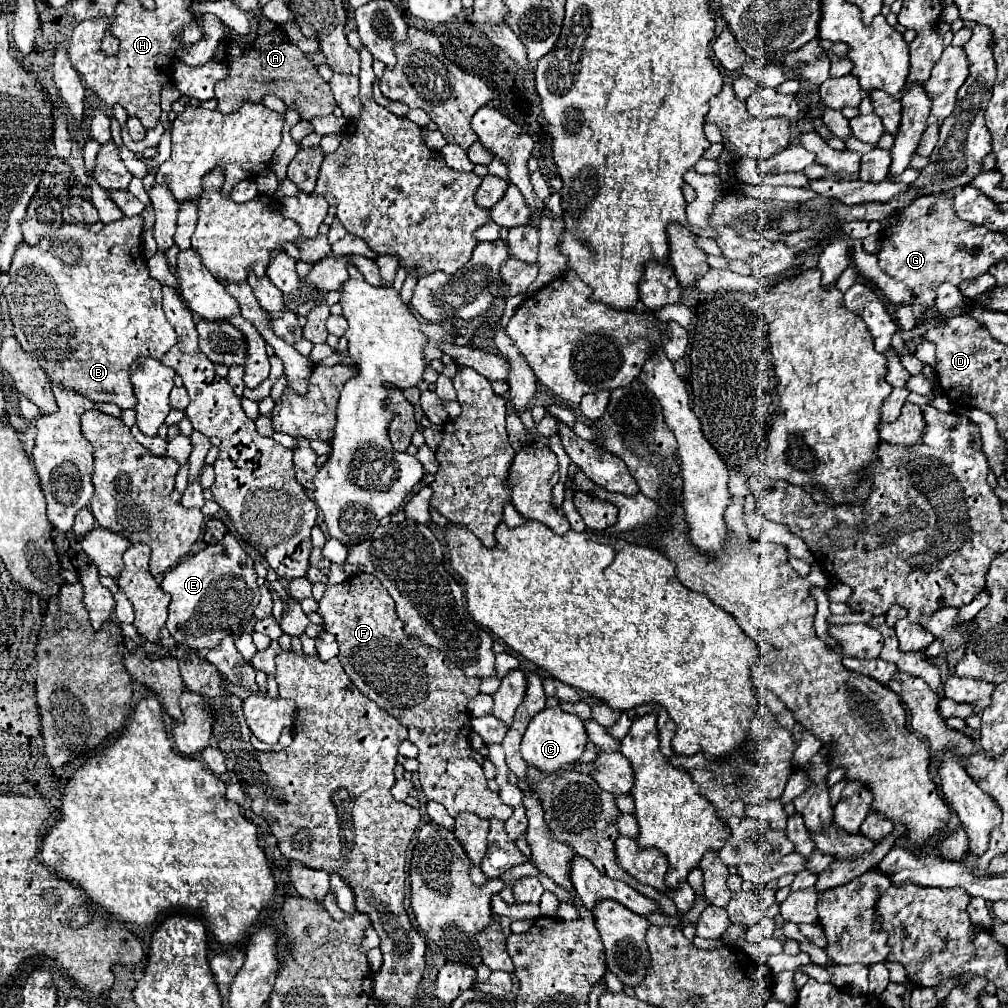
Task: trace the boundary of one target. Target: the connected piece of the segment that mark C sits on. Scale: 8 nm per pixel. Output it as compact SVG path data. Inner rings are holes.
M560 706L544 708L530 720L530 724L524 732L522 758L526 760L528 766L534 766L544 774L552 774L558 770L572 768L574 762L582 756L586 742L588 742L588 738L586 738L584 722L578 716L564 712Z

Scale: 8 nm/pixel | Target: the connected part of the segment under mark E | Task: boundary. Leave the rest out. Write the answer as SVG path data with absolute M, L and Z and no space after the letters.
M230 532L218 544L206 546L168 570L160 586L172 598L166 622L172 638L192 650L216 650L222 638L242 636L254 620L254 608L260 602L256 578L254 560Z

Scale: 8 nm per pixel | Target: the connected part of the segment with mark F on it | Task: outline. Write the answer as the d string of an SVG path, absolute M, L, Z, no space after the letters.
M356 574L346 578L338 586L328 586L322 600L318 602L318 614L324 618L326 630L336 638L340 646L338 660L344 666L346 674L354 682L354 686L366 694L370 700L378 702L384 710L396 716L402 724L408 726L408 740L418 748L418 762L420 762L420 786L428 800L444 804L450 816L460 812L474 812L480 818L498 818L506 820L512 814L512 806L506 806L498 794L494 794L484 778L484 770L472 760L472 748L468 746L468 732L470 732L470 714L466 704L478 694L478 686L482 680L466 678L462 670L458 670L446 654L436 648L424 646L418 640L410 640L404 632L402 620L396 616L394 600L388 590L374 578L372 574Z

